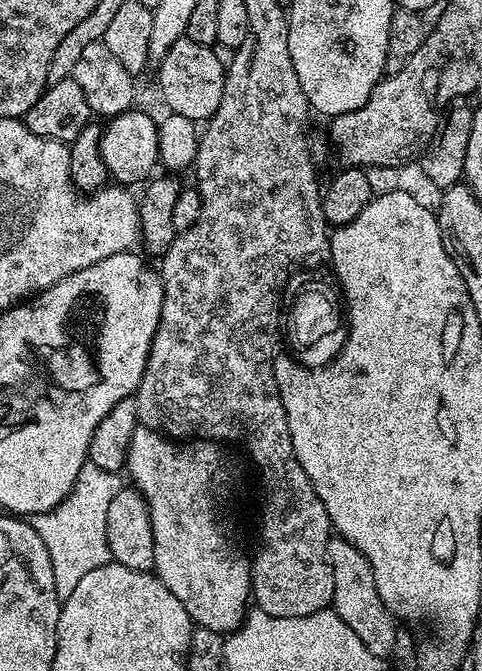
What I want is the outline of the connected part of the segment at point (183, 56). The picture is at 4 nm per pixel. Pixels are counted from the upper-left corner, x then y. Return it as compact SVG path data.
M187 38L174 42L170 54L158 61L160 68L160 92L168 103L167 111L184 115L195 122L207 122L218 110L224 93L226 65L214 58L212 48Z

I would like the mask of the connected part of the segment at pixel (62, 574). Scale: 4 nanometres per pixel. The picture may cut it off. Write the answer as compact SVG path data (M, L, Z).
M85 461L70 494L48 512L31 517L30 523L50 553L53 567L54 590L61 603L74 594L75 587L85 574L109 563L109 543L106 542L106 515L118 490L123 488L121 475L106 471Z

